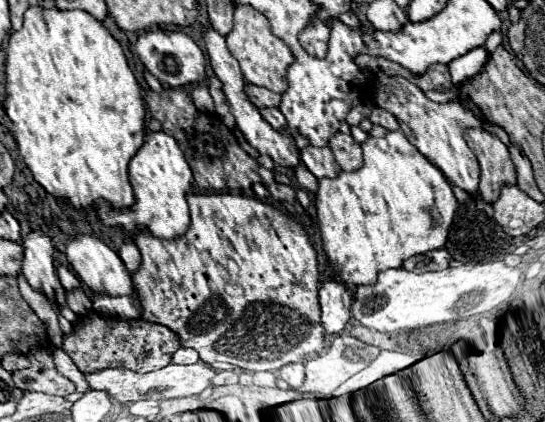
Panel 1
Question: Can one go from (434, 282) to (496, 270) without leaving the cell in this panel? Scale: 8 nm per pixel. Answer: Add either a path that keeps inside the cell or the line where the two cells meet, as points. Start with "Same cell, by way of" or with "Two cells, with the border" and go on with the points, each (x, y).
Same cell, by way of (465, 276)

